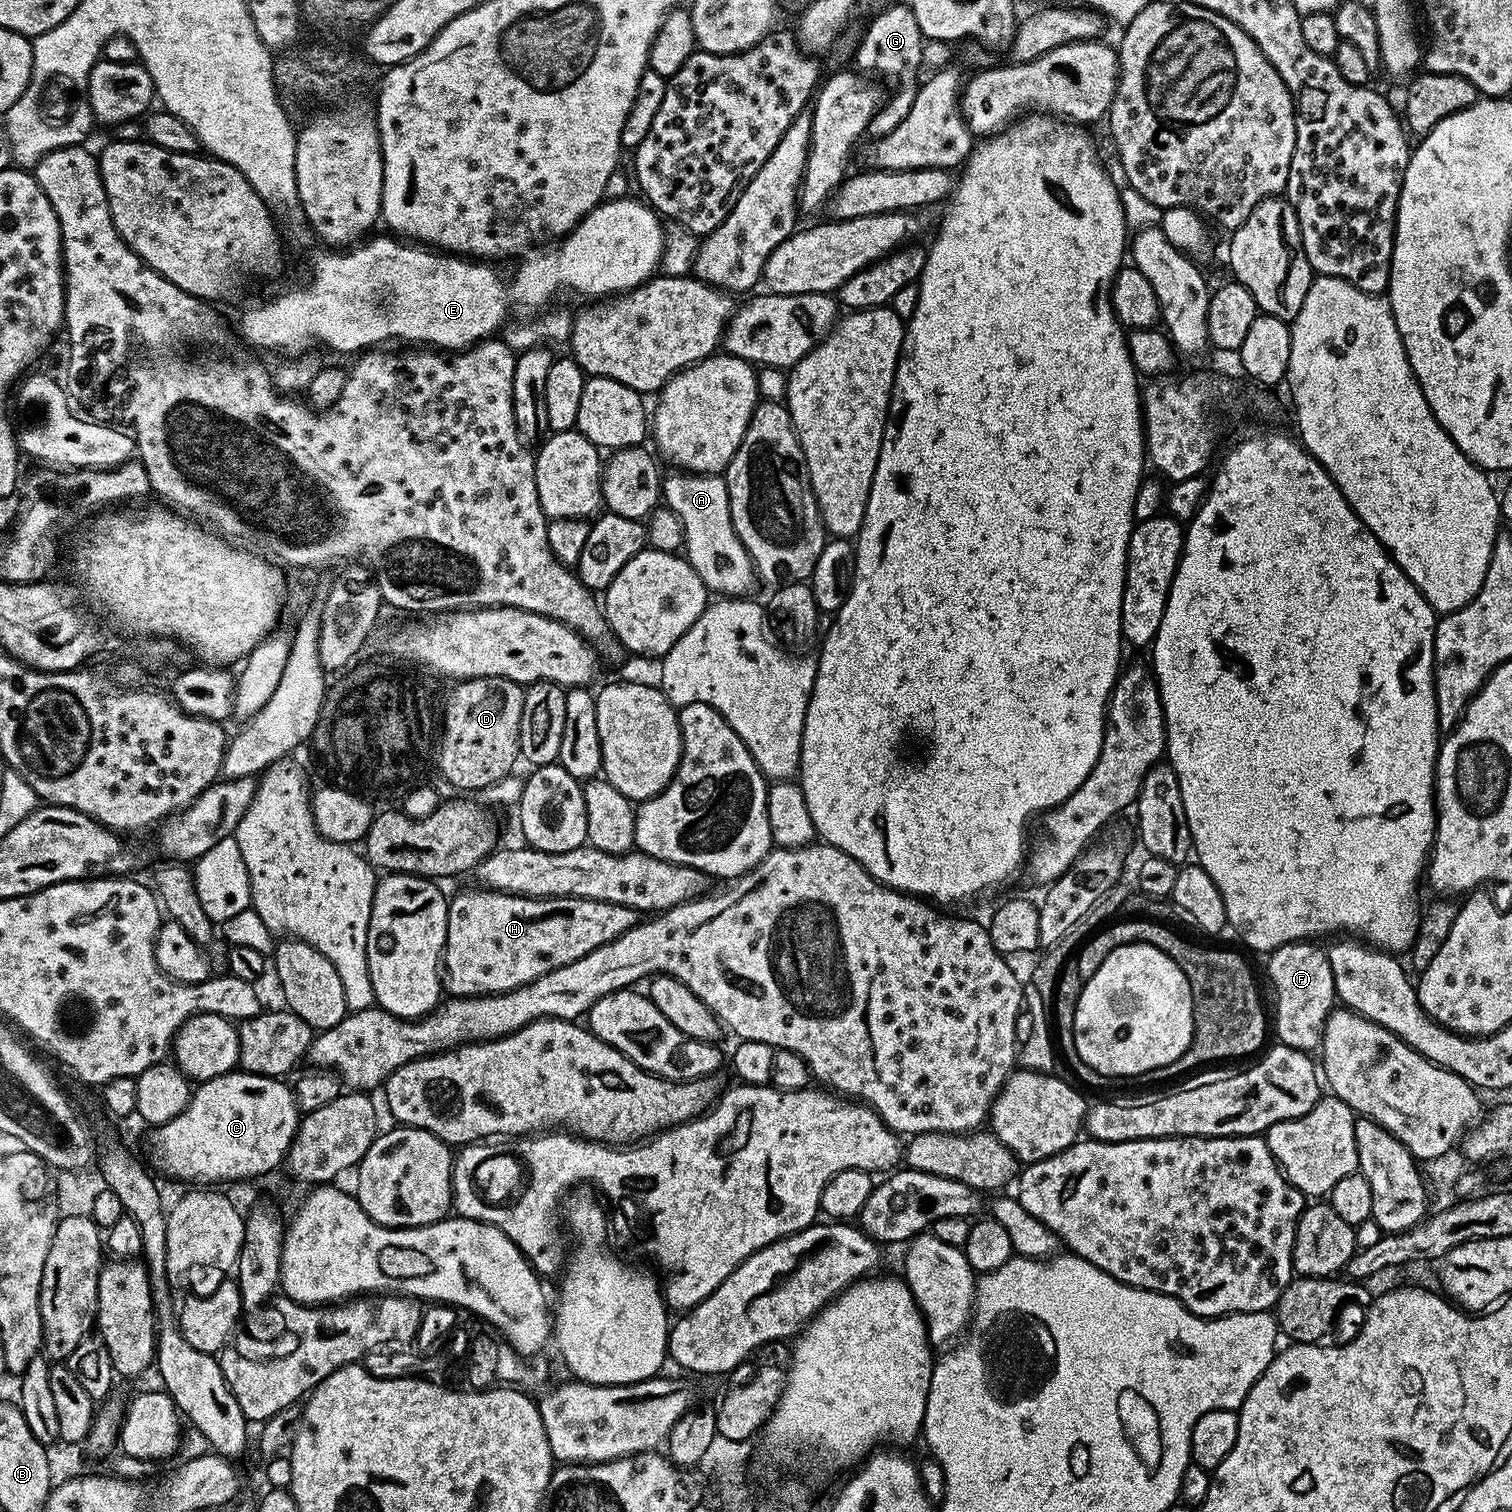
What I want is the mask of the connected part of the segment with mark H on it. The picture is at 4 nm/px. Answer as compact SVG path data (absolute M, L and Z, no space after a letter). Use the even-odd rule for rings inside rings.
M475 886L469 892L460 892L454 895L448 902L448 925L446 926L446 942L444 943L444 954L442 957L442 988L449 997L467 998L469 996L487 996L489 994L499 994L502 992L513 992L515 988L521 988L523 984L528 984L532 980L542 978L548 972L553 972L556 968L566 966L574 962L579 956L590 954L598 946L608 944L611 940L616 940L626 930L630 930L638 923L638 912L626 905L608 904L605 901L588 900L585 897L576 896L549 896L547 898L537 898L534 896L509 895L506 892L493 892L485 890L483 887Z

